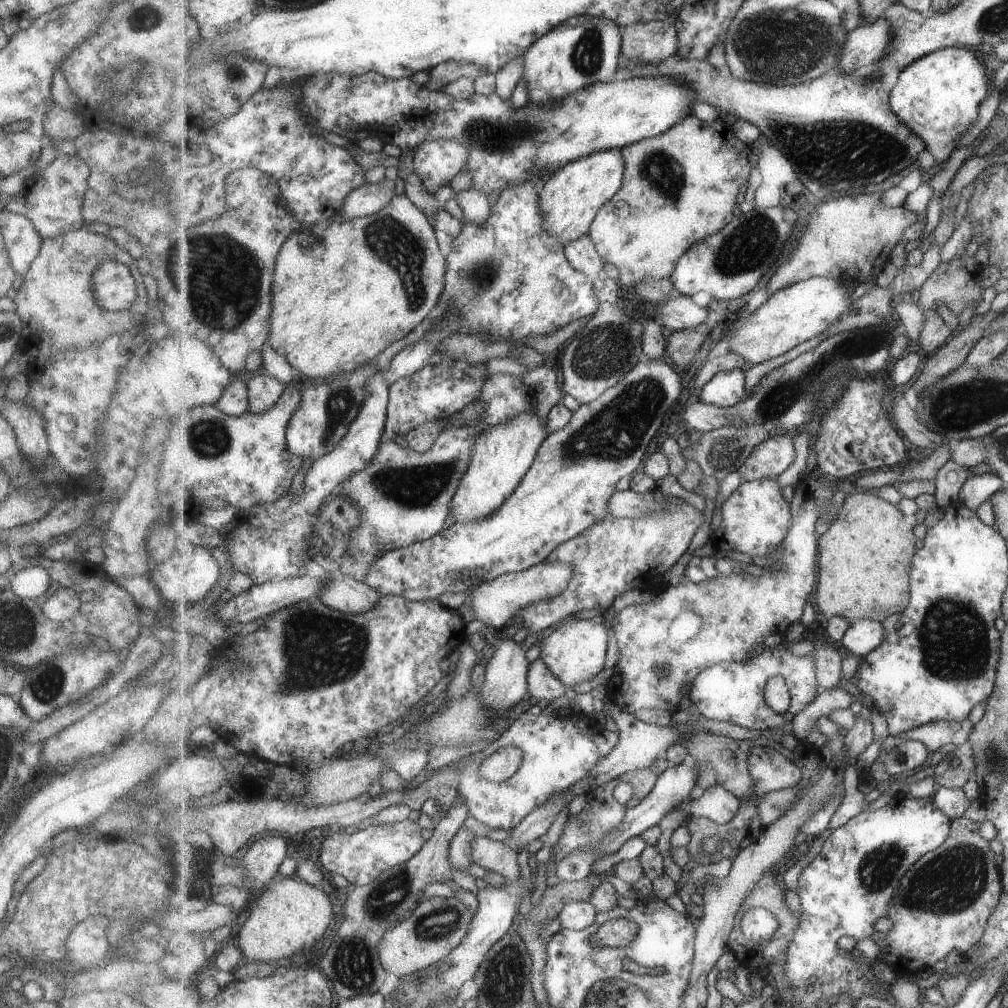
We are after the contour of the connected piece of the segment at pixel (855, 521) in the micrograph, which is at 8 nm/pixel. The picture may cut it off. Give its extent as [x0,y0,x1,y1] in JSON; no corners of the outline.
[815,489,917,623]

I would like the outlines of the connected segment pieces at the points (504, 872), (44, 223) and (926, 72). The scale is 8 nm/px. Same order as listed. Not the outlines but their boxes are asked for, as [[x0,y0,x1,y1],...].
[[471,837,521,882],[3,152,89,239],[890,47,991,164]]

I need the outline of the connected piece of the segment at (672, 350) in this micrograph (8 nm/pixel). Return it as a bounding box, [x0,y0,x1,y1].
[667,323,711,366]

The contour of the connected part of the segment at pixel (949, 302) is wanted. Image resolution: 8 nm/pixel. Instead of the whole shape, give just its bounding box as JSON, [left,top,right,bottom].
[916,250,981,316]

